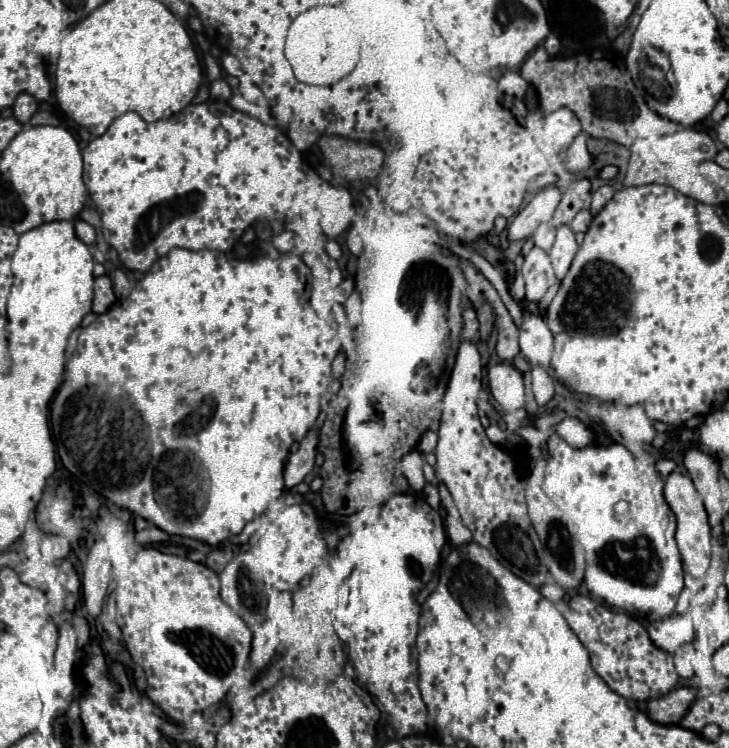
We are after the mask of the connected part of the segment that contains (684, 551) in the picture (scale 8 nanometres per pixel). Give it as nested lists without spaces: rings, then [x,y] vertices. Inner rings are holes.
[[[672,472],[666,478],[664,498],[670,504],[670,508],[674,510],[676,518],[678,518],[676,542],[678,542],[678,548],[680,548],[680,554],[682,554],[682,562],[694,578],[704,578],[704,574],[710,566],[710,554],[712,554],[712,526],[708,522],[708,514],[704,510],[702,498],[698,496],[692,480],[684,474],[678,474],[678,472]]]

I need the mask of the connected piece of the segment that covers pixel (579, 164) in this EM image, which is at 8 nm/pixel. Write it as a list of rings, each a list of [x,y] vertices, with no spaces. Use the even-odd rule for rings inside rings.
[[[578,134],[572,142],[572,146],[568,148],[568,156],[566,156],[566,168],[574,174],[582,172],[584,168],[588,168],[592,162],[588,150],[586,150],[586,136]]]

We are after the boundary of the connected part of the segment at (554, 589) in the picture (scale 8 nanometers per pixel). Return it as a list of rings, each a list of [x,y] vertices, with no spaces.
[[[546,582],[546,584],[540,588],[540,594],[546,596],[550,602],[558,602],[558,600],[564,596],[564,590],[562,590],[558,584],[554,584],[554,582]]]

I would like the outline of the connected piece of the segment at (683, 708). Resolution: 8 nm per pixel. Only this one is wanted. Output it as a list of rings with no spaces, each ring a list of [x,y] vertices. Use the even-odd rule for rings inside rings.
[[[676,688],[666,696],[654,698],[648,702],[648,718],[656,724],[678,724],[682,716],[688,712],[692,700],[696,698],[696,690],[692,688]]]

